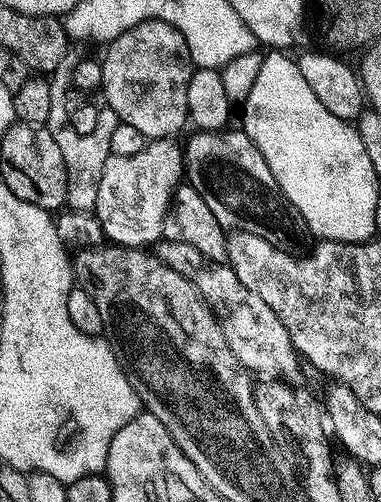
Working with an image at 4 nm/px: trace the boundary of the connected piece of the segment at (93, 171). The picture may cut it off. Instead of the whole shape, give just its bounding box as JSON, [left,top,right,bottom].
[47,98,119,212]

